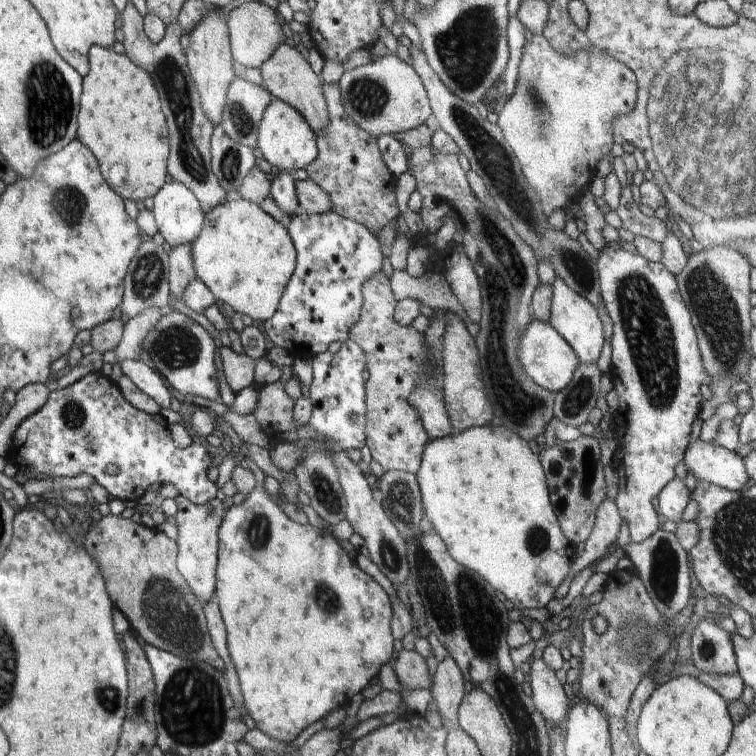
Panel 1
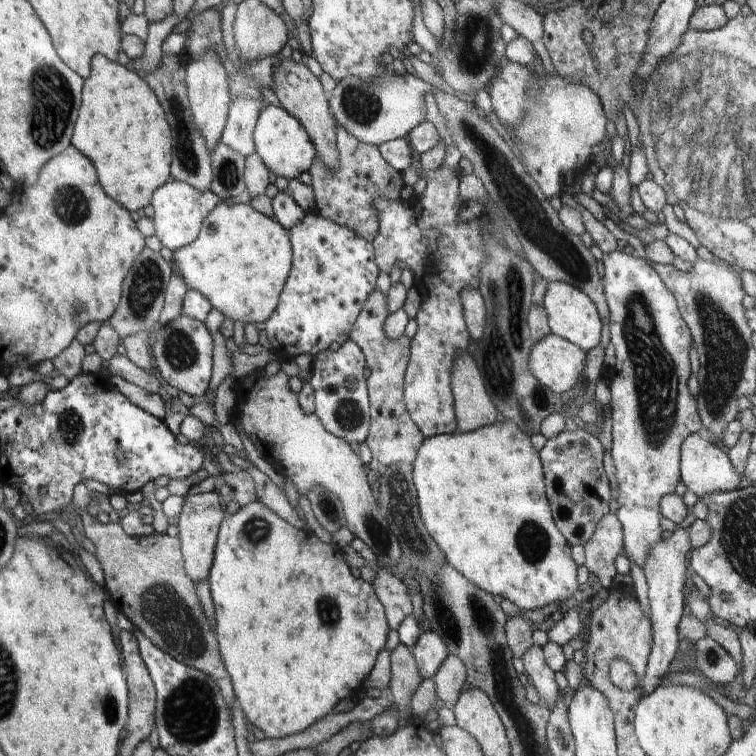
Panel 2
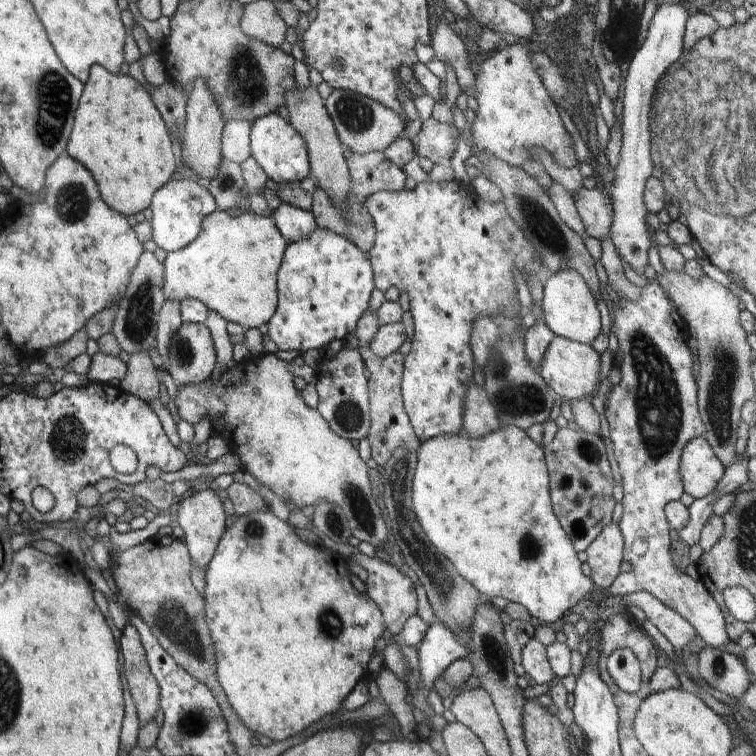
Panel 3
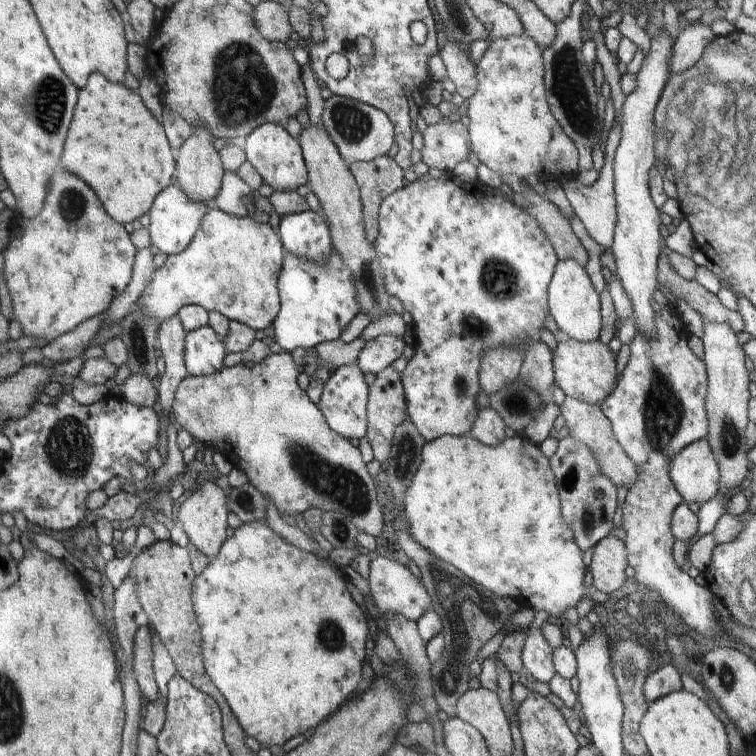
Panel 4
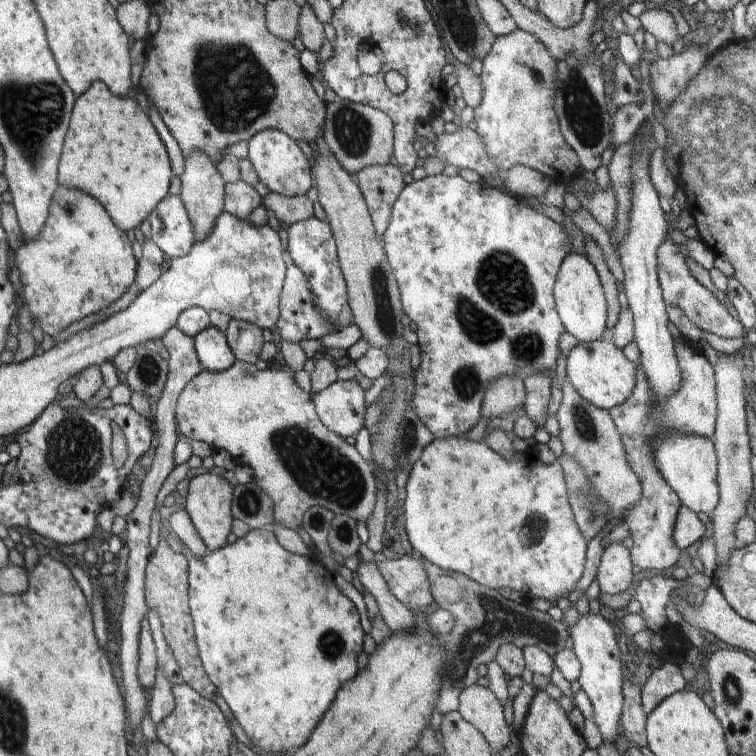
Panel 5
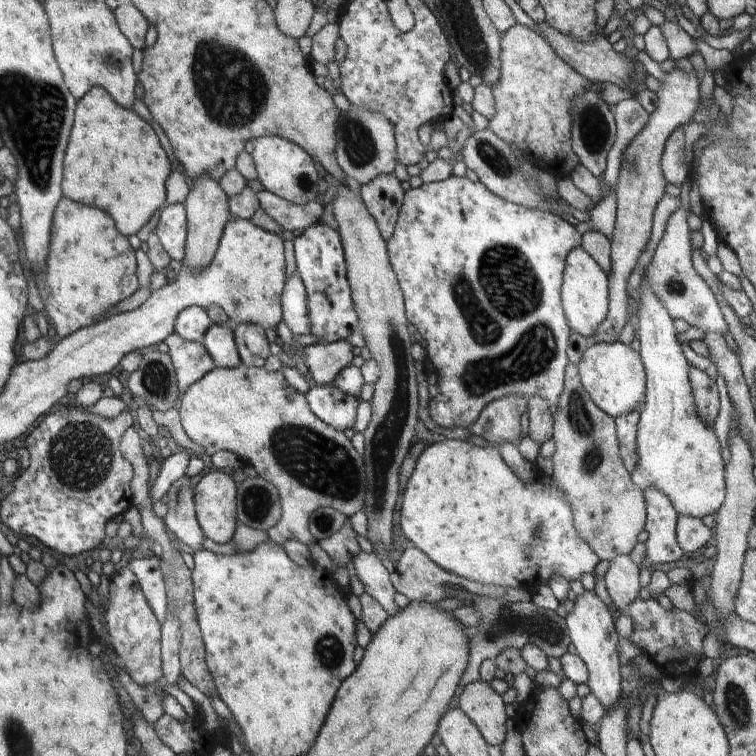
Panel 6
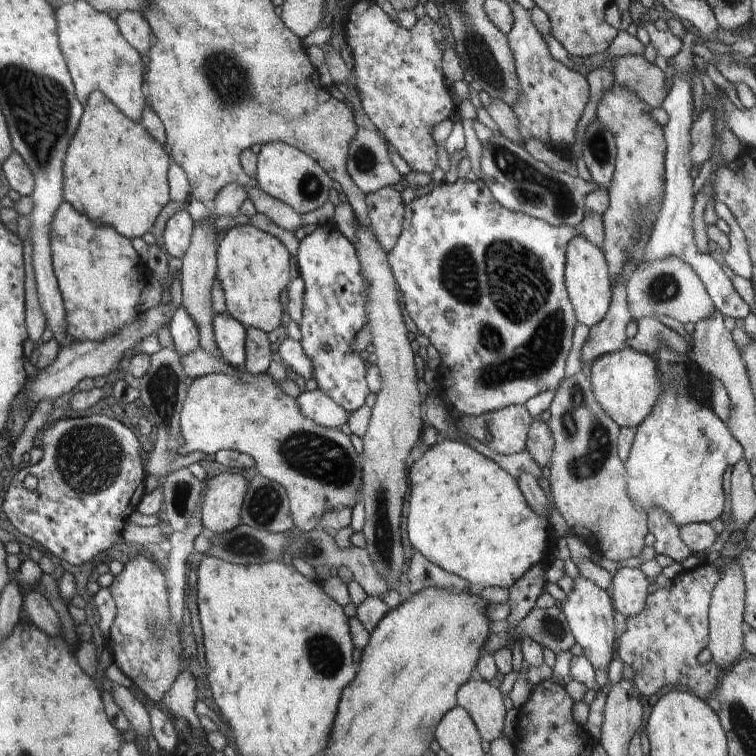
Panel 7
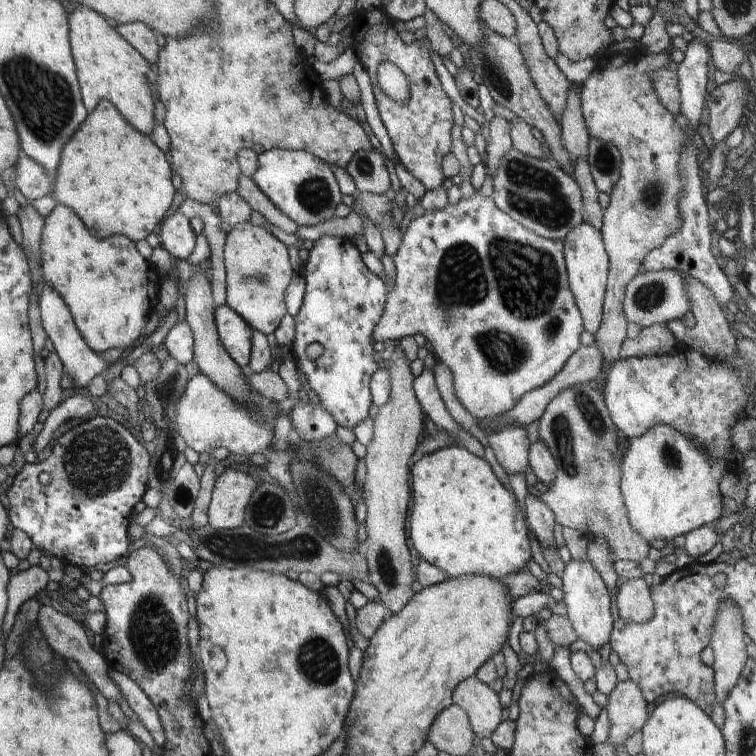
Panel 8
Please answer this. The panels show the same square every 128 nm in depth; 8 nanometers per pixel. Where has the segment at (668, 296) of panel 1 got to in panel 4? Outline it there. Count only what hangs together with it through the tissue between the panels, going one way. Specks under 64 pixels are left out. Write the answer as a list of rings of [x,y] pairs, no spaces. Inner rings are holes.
[[[662,304],[661,312],[655,315],[655,325],[657,332],[652,337],[636,332],[634,340],[629,345],[630,361],[622,372],[622,378],[617,382],[614,392],[606,400],[597,404],[610,420],[615,439],[620,443],[626,456],[634,463],[637,474],[634,486],[628,489],[622,505],[622,528],[627,534],[625,542],[627,563],[635,570],[635,576],[630,580],[629,587],[648,588],[658,592],[664,602],[680,616],[687,628],[708,637],[722,635],[726,632],[713,607],[711,590],[698,585],[688,573],[676,565],[672,557],[675,536],[671,531],[671,518],[674,509],[685,500],[670,478],[669,464],[673,456],[685,446],[705,439],[708,434],[709,420],[705,409],[707,368],[705,362],[688,347],[690,332],[676,308]]]

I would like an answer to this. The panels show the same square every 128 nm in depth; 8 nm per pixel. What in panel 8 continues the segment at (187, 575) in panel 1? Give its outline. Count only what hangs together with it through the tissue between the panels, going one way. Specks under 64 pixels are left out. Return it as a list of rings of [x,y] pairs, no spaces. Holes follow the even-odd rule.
[[[224,470],[215,479],[208,518],[215,530],[243,527],[245,511],[257,482],[238,470]]]

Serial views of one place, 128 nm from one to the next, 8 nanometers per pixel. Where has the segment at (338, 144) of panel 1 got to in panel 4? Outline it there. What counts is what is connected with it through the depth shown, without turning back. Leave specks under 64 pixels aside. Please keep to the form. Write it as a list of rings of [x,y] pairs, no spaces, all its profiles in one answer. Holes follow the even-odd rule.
[[[387,155],[368,162],[350,162],[348,165],[360,191],[365,233],[367,239],[374,244],[379,233],[380,205],[387,196],[406,184],[405,170]]]

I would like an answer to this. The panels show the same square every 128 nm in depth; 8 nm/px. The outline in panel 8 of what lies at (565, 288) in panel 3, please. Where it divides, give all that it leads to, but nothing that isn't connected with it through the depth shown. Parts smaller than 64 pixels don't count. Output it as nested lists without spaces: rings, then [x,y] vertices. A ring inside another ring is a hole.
[[[583,221],[580,226],[572,228],[563,239],[563,254],[569,288],[582,316],[583,328],[595,336],[604,316],[604,298],[609,274],[609,260],[601,233],[594,226]]]

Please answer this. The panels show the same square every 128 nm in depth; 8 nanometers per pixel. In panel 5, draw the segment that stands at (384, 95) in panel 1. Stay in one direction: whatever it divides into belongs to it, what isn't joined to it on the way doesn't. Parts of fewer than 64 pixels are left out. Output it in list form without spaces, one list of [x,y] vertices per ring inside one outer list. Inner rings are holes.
[[[338,99],[327,104],[327,117],[323,138],[330,154],[335,156],[338,164],[352,178],[366,167],[386,166],[393,155],[393,122],[392,119],[377,108],[355,103],[346,99]]]

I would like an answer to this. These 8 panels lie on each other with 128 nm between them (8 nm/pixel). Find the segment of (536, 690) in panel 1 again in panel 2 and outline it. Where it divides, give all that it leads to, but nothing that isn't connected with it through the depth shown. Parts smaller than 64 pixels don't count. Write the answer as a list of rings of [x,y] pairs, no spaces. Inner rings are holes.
[[[533,644],[522,656],[525,673],[530,684],[534,685],[540,697],[540,704],[550,710],[555,707],[557,696],[560,695],[554,671],[546,662],[543,647]]]

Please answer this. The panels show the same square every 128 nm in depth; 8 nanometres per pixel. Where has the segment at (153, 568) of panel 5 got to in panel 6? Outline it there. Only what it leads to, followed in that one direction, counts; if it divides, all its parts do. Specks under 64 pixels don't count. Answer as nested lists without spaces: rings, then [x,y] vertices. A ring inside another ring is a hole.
[[[130,426],[130,428],[124,431],[118,449],[121,455],[133,466],[134,476],[130,483],[131,491],[133,492],[131,504],[136,506],[140,512],[144,532],[163,548],[160,558],[163,581],[166,583],[167,588],[167,602],[168,605],[174,607],[174,614],[178,617],[182,629],[179,652],[181,673],[188,679],[188,682],[190,682],[192,686],[195,686],[200,692],[203,692],[210,698],[210,692],[215,692],[215,684],[205,661],[206,650],[201,635],[201,628],[196,618],[197,612],[193,597],[194,587],[191,570],[184,564],[180,551],[172,546],[170,534],[165,528],[165,522],[154,514],[153,504],[149,497],[149,482],[151,481],[150,477],[153,473],[153,465],[149,465],[148,461],[146,461],[144,453],[142,453],[142,445],[140,445],[140,436],[133,426]]]

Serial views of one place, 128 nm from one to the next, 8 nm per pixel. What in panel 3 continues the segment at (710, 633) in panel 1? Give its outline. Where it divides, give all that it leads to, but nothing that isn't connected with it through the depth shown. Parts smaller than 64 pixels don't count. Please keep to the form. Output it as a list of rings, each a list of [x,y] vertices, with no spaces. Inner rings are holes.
[[[704,647],[699,652],[697,665],[702,680],[731,696],[734,702],[740,700],[753,683],[743,660],[720,648]]]

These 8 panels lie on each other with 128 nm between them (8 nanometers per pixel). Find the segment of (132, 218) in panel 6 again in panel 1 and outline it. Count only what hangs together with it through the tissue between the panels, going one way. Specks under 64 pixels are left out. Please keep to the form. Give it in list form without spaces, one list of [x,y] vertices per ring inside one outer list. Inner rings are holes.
[[[91,46],[89,71],[83,78],[78,140],[96,157],[110,188],[123,200],[152,198],[166,183],[169,130],[161,100],[145,69],[113,49]]]

